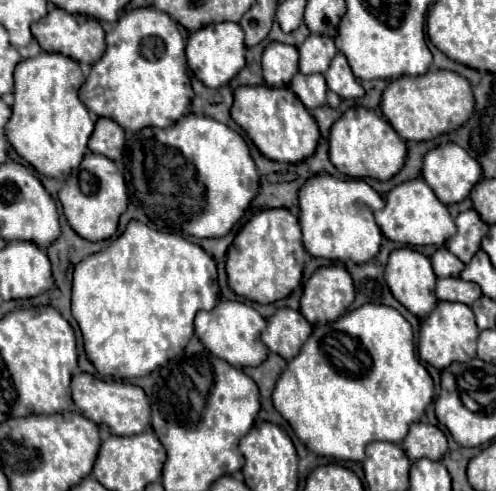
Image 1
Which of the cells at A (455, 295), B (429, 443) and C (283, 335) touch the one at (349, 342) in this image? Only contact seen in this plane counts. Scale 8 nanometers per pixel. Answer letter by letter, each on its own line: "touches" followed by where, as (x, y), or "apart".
A: apart
B: touches (407, 429)
C: touches (303, 344)

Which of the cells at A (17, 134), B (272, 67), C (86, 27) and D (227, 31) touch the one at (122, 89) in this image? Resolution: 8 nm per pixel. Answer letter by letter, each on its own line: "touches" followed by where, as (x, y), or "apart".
A: touches (81, 100)
B: apart
C: touches (103, 51)
D: touches (185, 57)

